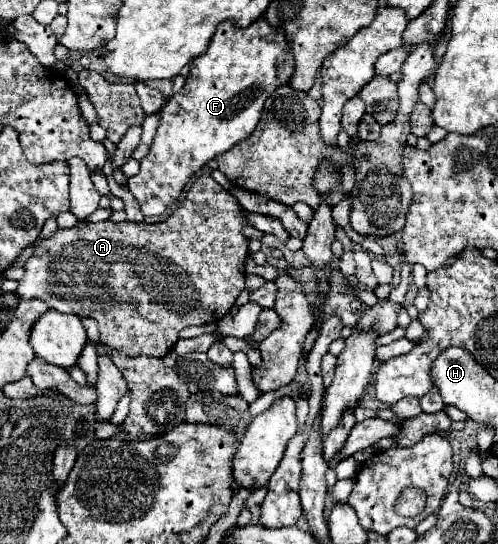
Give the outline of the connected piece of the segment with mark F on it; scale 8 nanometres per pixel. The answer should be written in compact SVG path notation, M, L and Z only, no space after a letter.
M256 19L252 25L238 29L230 21L218 25L218 31L214 33L214 39L202 57L194 59L190 65L190 73L186 77L186 85L170 97L166 107L162 109L160 125L156 131L156 137L152 141L150 153L140 163L138 175L128 179L128 189L140 203L140 209L144 215L160 215L166 211L182 193L184 185L192 175L196 175L210 159L214 159L220 153L226 153L232 149L240 139L250 135L254 127L258 125L260 111L268 95L290 81L290 75L294 71L294 59L290 55L290 45L286 43L282 33L276 33L266 19Z

